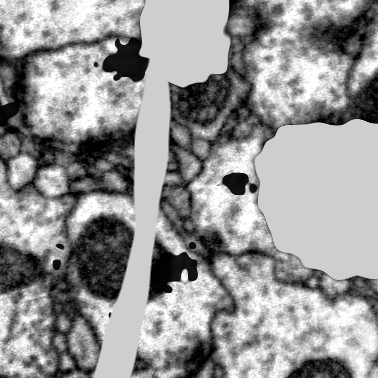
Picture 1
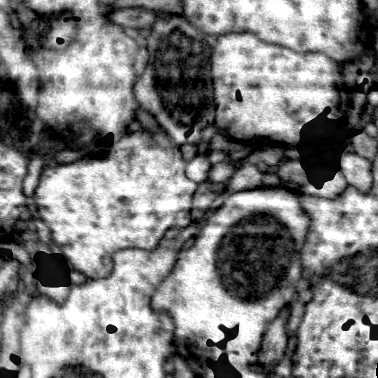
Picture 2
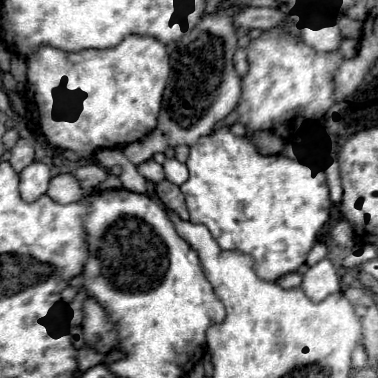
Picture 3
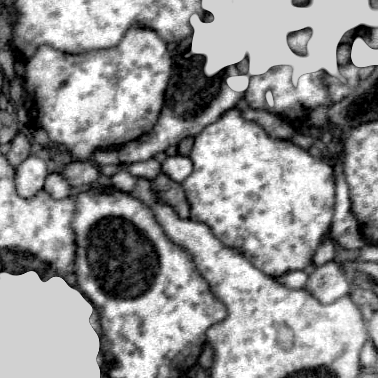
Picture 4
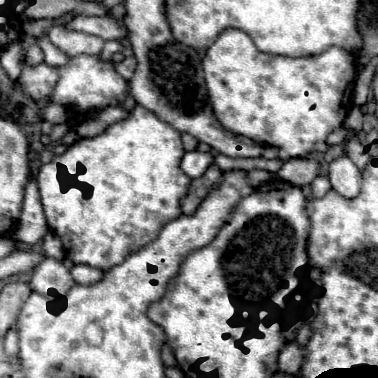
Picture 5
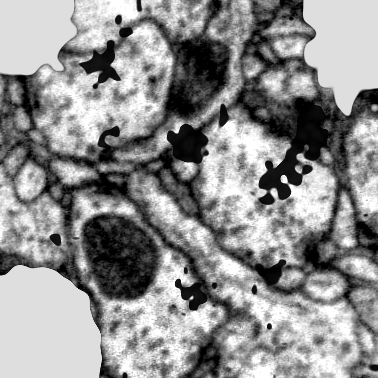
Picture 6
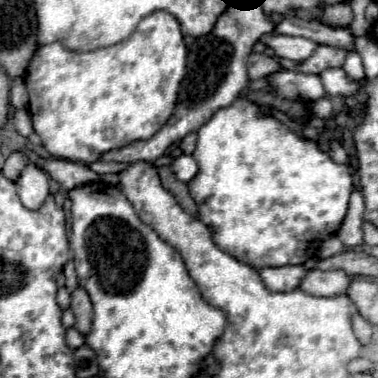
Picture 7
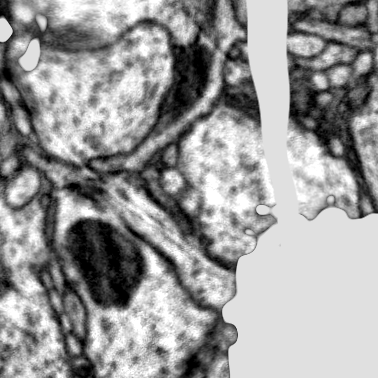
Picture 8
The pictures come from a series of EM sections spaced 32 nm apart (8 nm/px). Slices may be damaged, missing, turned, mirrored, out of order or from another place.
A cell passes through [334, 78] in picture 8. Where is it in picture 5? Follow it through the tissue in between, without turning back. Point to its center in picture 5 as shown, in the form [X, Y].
[37, 82]

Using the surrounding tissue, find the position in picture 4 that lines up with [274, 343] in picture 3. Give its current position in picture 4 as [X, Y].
[278, 339]

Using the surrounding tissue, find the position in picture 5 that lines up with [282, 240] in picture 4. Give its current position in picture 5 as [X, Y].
[92, 236]

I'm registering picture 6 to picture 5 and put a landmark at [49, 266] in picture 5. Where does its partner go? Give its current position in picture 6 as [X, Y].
[330, 272]

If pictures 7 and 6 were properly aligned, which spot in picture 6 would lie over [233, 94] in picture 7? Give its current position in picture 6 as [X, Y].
[231, 96]

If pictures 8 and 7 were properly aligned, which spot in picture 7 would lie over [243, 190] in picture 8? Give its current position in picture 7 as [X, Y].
[259, 179]

